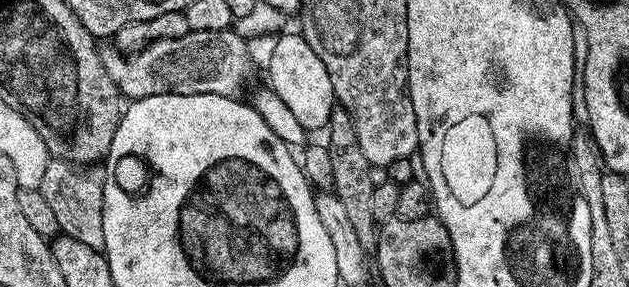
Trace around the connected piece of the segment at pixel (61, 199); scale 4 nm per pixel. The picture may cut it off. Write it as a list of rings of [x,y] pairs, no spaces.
[[[50,158],[47,173],[43,173],[40,188],[43,197],[55,212],[55,221],[60,234],[75,237],[83,245],[104,252],[103,241],[103,197],[105,196],[105,172],[97,165],[78,165],[66,159]]]

